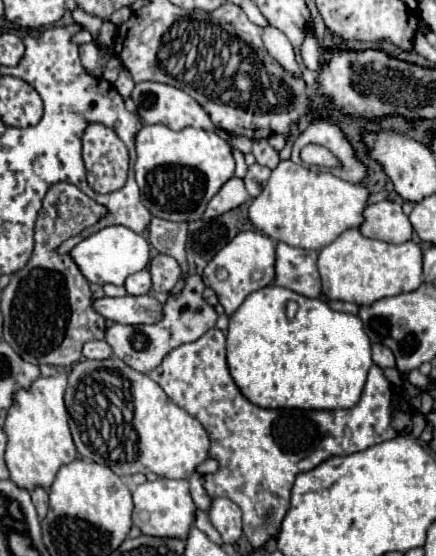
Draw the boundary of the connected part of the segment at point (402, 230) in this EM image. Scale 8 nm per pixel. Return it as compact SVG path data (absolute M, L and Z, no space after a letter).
M388 199L374 203L366 209L366 221L360 225L360 231L366 237L386 243L406 243L414 235L412 223L404 215L402 205Z

